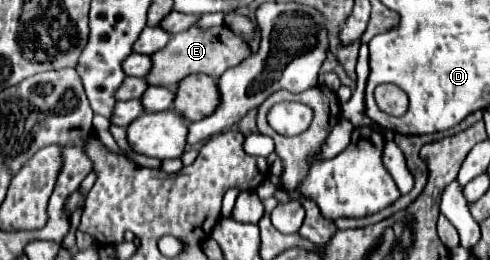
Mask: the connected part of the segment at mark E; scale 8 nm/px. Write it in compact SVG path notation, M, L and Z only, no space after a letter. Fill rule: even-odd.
M225 25L213 27L209 31L199 31L199 29L187 29L183 33L177 33L175 37L169 39L169 45L165 49L159 49L153 53L153 69L145 75L149 85L163 85L167 89L173 89L183 77L191 73L205 73L213 79L217 79L225 69L239 65L243 59L251 55L251 49L245 41L241 41L235 33L231 33Z

